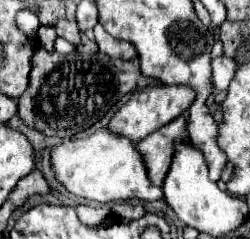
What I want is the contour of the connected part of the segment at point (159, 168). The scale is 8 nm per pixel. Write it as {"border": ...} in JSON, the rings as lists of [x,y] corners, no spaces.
{"border":[[[178,116],[176,120],[168,122],[166,126],[162,126],[160,130],[152,132],[148,138],[140,140],[136,144],[138,152],[144,156],[144,162],[148,166],[148,176],[152,178],[152,184],[162,186],[164,176],[168,174],[170,168],[170,160],[176,152],[176,142],[186,142],[188,134],[186,134],[186,116]]]}

